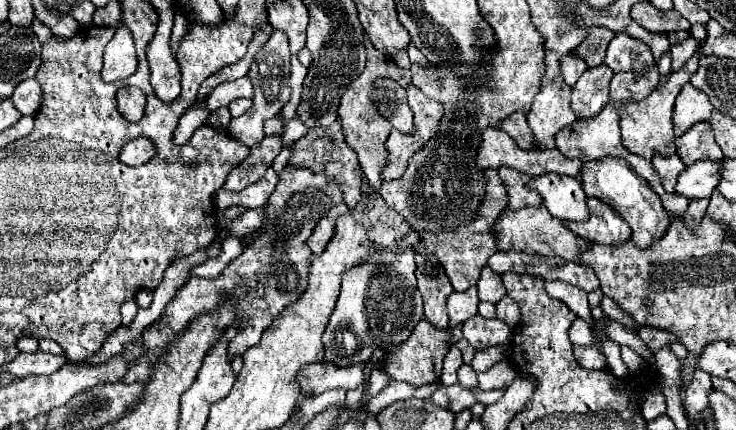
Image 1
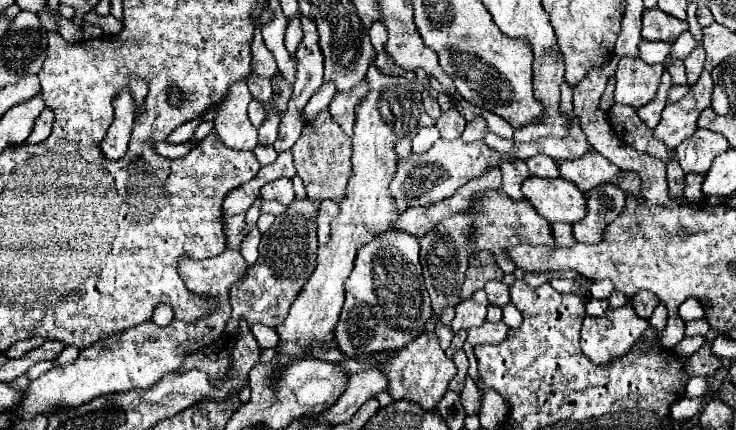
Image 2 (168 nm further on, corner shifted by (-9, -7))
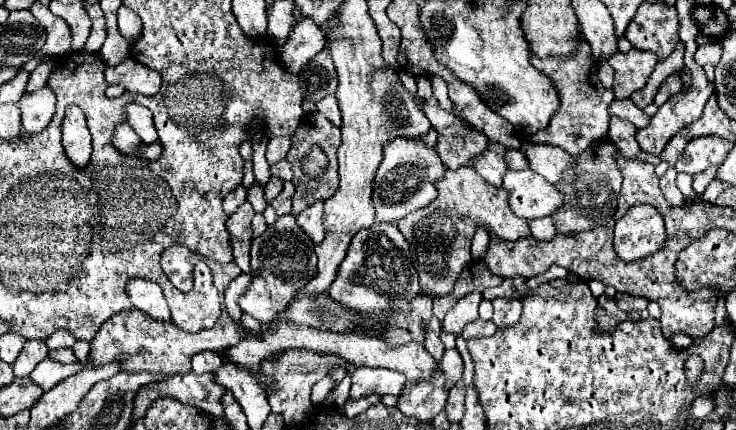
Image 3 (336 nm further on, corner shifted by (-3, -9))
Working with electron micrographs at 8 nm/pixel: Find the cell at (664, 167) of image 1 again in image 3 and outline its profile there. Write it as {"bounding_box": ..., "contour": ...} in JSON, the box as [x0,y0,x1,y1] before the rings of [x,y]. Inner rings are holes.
{"bounding_box":[692,167,718,195],"contour":[[[710,167],[710,169],[706,169],[704,173],[696,175],[696,177],[694,177],[694,183],[692,183],[694,191],[702,195],[702,193],[704,193],[704,189],[710,185],[710,181],[716,177],[716,171],[718,171],[718,167]]]}

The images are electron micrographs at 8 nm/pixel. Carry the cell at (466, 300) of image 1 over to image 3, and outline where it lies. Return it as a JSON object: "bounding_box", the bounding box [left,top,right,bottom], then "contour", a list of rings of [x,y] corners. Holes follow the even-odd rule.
{"bounding_box":[442,293,482,335],"contour":[[[470,293],[464,295],[460,301],[456,301],[456,305],[446,313],[444,321],[442,321],[442,329],[454,335],[460,335],[464,325],[472,323],[478,319],[478,305],[482,301],[480,293]]]}

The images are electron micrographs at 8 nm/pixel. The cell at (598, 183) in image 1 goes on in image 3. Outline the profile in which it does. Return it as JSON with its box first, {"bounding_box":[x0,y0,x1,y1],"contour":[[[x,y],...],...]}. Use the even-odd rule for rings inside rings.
{"bounding_box":[522,141,574,185],"contour":[[[522,141],[522,149],[524,149],[524,155],[530,163],[530,169],[534,173],[540,173],[552,185],[556,185],[558,179],[560,179],[560,173],[570,163],[574,163],[574,159],[564,149],[560,149],[556,145],[542,145],[542,143],[534,143],[534,141]]]}

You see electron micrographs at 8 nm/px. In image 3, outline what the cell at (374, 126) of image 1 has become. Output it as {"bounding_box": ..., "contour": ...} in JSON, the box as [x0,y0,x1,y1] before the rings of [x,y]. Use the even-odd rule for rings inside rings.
{"bounding_box":[316,95,342,127],"contour":[[[328,95],[328,97],[324,97],[322,101],[318,101],[318,103],[316,103],[316,111],[318,111],[318,113],[322,113],[328,121],[332,121],[334,125],[338,125],[338,127],[340,127],[342,117],[340,117],[338,101],[336,101],[336,97],[334,97],[334,95]]]}

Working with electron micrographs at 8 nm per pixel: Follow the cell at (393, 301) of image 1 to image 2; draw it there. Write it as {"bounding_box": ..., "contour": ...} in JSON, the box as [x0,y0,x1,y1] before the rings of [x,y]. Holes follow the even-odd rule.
{"bounding_box":[334,231,432,361],"contour":[[[392,231],[360,247],[354,269],[346,279],[346,303],[334,331],[338,349],[354,361],[372,353],[398,351],[424,333],[430,317],[432,307],[424,289],[418,239],[404,231]]]}

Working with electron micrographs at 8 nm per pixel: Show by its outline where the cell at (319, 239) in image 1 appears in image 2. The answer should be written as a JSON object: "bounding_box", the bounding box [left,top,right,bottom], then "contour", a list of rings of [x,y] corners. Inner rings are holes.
{"bounding_box":[318,201,340,245],"contour":[[[322,201],[320,213],[318,213],[318,245],[326,245],[330,241],[330,221],[340,213],[338,203],[334,201]]]}

